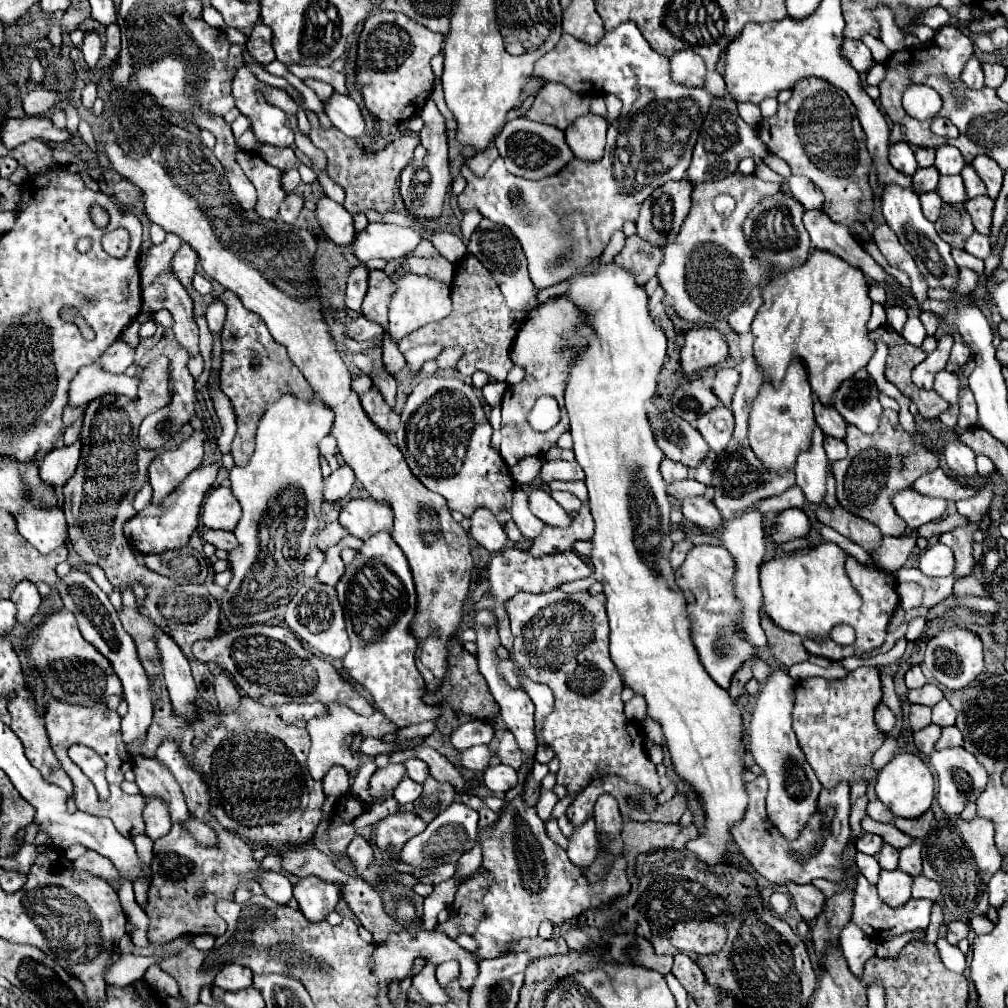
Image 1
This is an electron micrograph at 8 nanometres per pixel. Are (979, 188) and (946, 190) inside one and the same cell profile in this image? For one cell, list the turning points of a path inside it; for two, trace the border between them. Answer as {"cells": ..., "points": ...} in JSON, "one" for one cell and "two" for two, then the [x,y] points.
{"cells":"two","points":[[960,175],[963,179],[965,192],[968,199]]}

